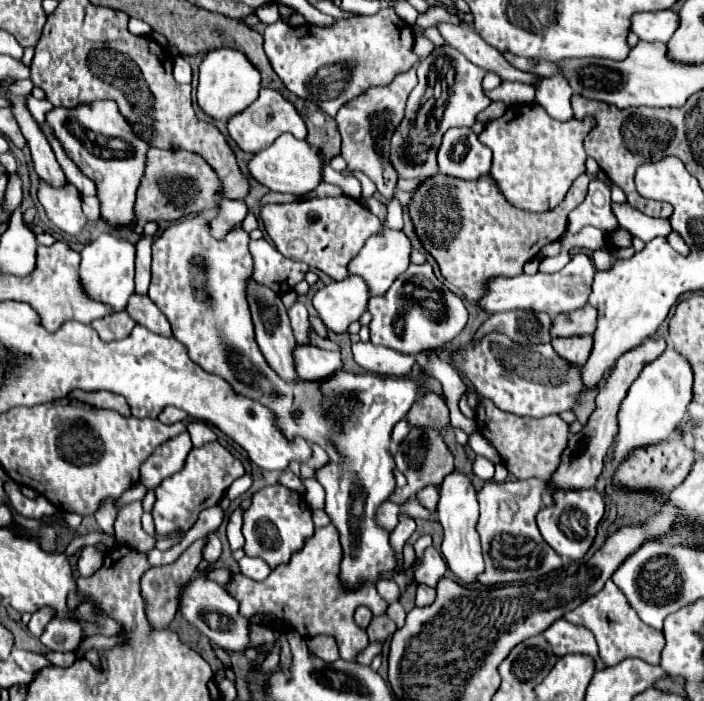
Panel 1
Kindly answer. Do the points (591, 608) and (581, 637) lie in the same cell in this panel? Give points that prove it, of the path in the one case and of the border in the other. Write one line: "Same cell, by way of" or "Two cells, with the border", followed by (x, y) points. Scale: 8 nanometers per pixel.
Two cells, with the border (563, 617), (567, 622), (588, 628), (593, 633), (594, 639), (598, 644), (599, 656), (608, 666)

